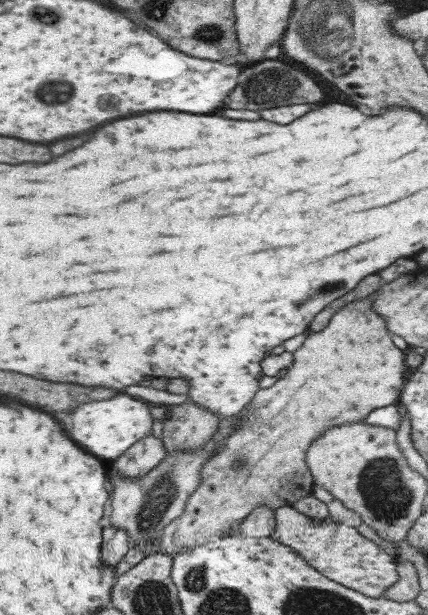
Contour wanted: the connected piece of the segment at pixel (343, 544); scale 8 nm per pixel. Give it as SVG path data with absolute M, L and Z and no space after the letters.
M290 505L277 507L276 529L270 538L293 547L326 577L368 597L389 596L392 586L398 581L398 556L386 553L380 544L362 535L355 527L334 522L331 518L321 521L300 513Z

